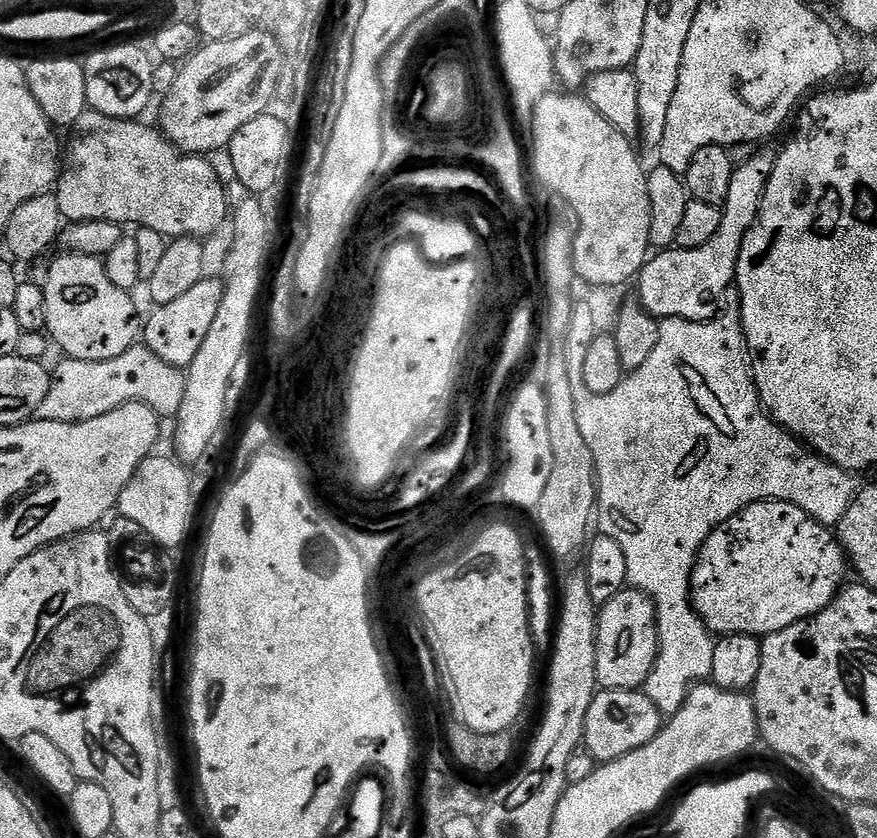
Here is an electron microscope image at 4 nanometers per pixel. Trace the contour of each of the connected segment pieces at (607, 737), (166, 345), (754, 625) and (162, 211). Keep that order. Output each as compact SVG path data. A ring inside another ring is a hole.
M607 690L597 691L595 698L586 710L584 723L583 751L589 752L592 759L600 764L608 764L611 760L622 758L650 742L660 733L666 723L658 706L650 702L650 698L642 690Z
M200 279L194 286L190 286L190 290L186 290L186 294L181 294L179 298L174 298L174 302L153 307L151 309L153 312L149 314L148 321L145 324L143 321L142 324L142 344L150 349L154 355L162 359L163 362L169 363L170 366L179 370L187 369L188 364L194 362L194 354L198 354L198 350L202 350L202 342L206 342L206 334L210 334L210 326L214 322L214 314L222 302L223 283L219 279L208 279Z
M759 500L750 506L746 506L738 514L731 516L726 522L722 522L708 535L706 542L700 547L700 553L696 556L696 564L692 567L692 583L690 585L692 606L702 618L702 622L709 632L713 634L719 634L720 636L746 634L747 636L763 638L774 634L778 630L786 630L786 626L794 626L794 622L802 622L806 618L810 618L822 611L844 587L846 583L844 575L847 572L850 572L848 557L845 556L844 548L834 535L831 527L818 523L814 518L810 518L810 514L806 514L788 500Z
M85 110L82 118L78 118L78 122L73 124L70 129L72 141L66 144L66 155L62 160L60 169L60 178L54 185L54 195L58 202L58 210L61 217L68 222L79 222L82 220L105 220L106 222L114 222L121 226L135 226L136 228L149 228L150 230L158 230L158 234L162 234L166 238L205 238L211 234L215 228L225 227L226 221L230 216L230 207L228 205L227 194L224 190L219 176L214 172L214 166L208 158L200 154L189 154L175 148L159 127L148 124L140 124L139 119L135 120L119 120L118 118L110 118L106 114L98 114L91 110Z

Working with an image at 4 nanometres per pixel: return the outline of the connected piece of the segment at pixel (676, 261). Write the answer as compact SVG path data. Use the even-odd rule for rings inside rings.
M756 152L749 160L735 165L730 178L726 202L720 208L722 222L706 246L693 248L670 247L657 251L640 270L634 287L640 291L638 302L650 315L660 320L678 318L690 322L715 320L721 315L720 299L733 287L742 242L758 218L760 199L764 196L766 182L776 165L777 153Z

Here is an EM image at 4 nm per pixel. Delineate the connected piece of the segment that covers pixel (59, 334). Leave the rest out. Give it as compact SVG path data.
M77 252L63 254L48 268L42 279L46 298L46 322L44 323L51 343L61 348L65 357L102 362L104 359L118 358L137 343L138 320L136 324L136 304L132 292L124 292L110 278L104 269L104 262L98 256L83 256Z

